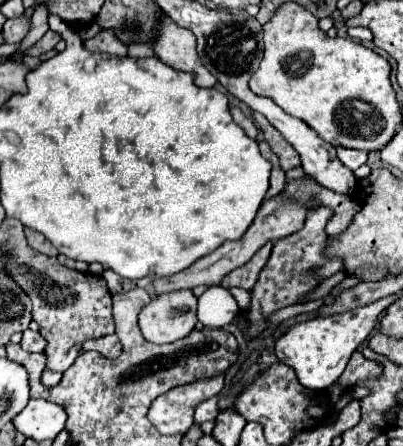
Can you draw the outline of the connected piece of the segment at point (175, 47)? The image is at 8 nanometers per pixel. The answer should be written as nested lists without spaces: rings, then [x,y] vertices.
[[[168,16],[162,18],[160,22],[160,32],[158,32],[158,42],[154,44],[156,54],[164,64],[170,68],[176,68],[180,72],[190,72],[194,74],[194,82],[200,88],[212,88],[218,80],[202,66],[200,56],[196,52],[196,38],[192,32],[186,32],[184,28],[172,24]]]

